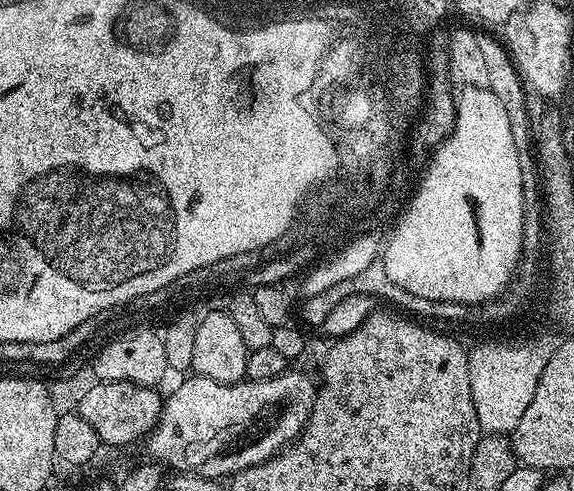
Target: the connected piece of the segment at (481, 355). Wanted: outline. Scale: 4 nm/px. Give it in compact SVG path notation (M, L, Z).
M484 343L481 347L468 351L468 368L470 369L470 393L474 397L474 413L478 413L478 425L481 432L489 435L508 435L522 421L522 413L530 401L534 401L534 389L542 377L549 352L543 351L536 343Z

